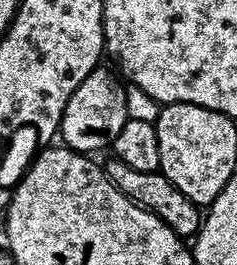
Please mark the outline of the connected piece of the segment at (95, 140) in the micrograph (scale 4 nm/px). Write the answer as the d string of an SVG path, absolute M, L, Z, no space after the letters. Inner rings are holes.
M99 65L91 73L87 73L83 81L79 81L63 109L59 139L64 146L70 147L72 151L94 153L93 151L101 151L104 147L106 150L113 139L119 137L119 129L123 129L130 117L127 113L126 84L114 75L105 65Z

